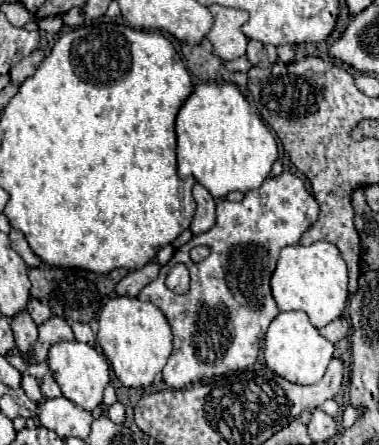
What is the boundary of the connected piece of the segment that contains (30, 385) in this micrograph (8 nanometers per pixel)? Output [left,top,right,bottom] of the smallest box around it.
[22,373,44,403]

